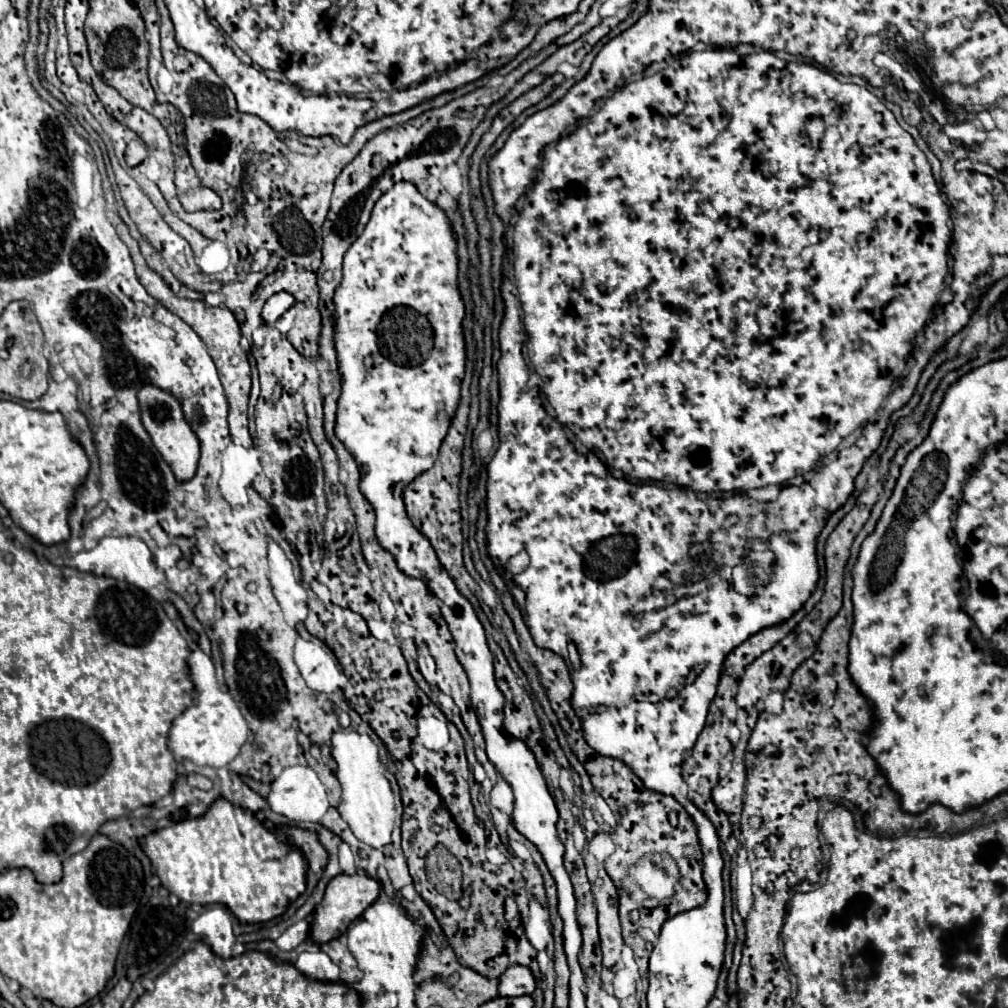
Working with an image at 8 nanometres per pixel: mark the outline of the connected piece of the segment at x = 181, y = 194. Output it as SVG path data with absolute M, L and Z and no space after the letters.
M175 178L177 198L187 212L197 210L219 210L221 198L201 184L199 178Z

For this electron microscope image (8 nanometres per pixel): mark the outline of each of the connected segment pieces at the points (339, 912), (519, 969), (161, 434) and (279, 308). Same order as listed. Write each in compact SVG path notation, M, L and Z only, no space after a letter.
M355 872L353 876L347 876L347 874L339 874L335 876L327 888L325 888L325 894L323 894L323 900L321 904L315 908L313 912L313 924L311 924L311 940L317 942L317 944L325 944L325 942L331 942L333 938L339 938L347 926L359 918L363 914L363 910L367 906L371 906L377 896L379 896L379 890L381 890L381 884L367 876L365 872Z
M513 964L499 978L499 994L507 998L525 996L535 990L535 978L527 966Z
M149 384L143 386L137 392L137 400L139 400L139 414L141 414L141 422L147 430L147 434L151 436L153 446L159 450L159 454L165 458L165 462L169 462L177 482L185 482L191 480L193 474L197 472L197 462L199 462L199 440L195 436L195 432L191 430L181 404L177 402L177 398L173 398L173 394L165 394L165 390Z
M279 292L279 294L273 294L265 306L263 306L263 312L261 312L261 318L267 322L267 324L275 324L275 320L293 306L295 298L289 294L289 292Z

